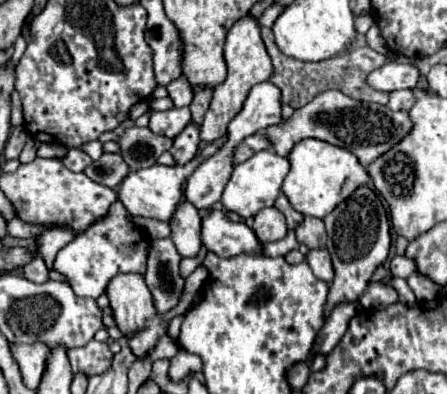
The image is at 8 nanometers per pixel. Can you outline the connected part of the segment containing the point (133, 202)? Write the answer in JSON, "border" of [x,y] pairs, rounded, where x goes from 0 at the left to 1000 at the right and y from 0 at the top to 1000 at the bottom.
{"border":[[[490,350],[477,365],[463,365],[454,376],[454,386],[445,396],[436,396],[418,421],[360,421],[360,416],[347,416],[338,426],[320,426],[320,431],[289,437],[289,447],[271,462],[271,472],[262,482],[266,508],[280,518],[280,528],[298,548],[347,553],[347,558],[360,558],[360,563],[374,563],[378,569],[387,558],[396,528],[400,528],[405,503],[409,503],[409,467],[418,457],[418,442],[427,442],[463,396],[481,391],[481,381],[490,381],[494,365],[499,365],[499,350]]]}

